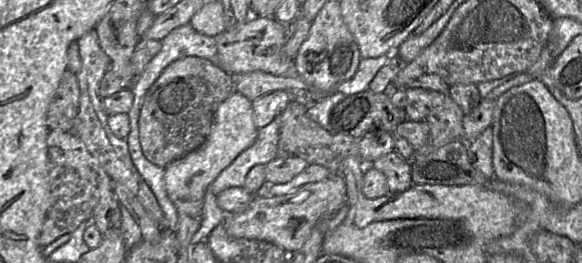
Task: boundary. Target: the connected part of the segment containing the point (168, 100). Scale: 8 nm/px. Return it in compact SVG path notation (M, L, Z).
M195 56L171 63L148 90L139 114L139 141L148 161L166 168L206 141L219 105L235 91L231 75Z

